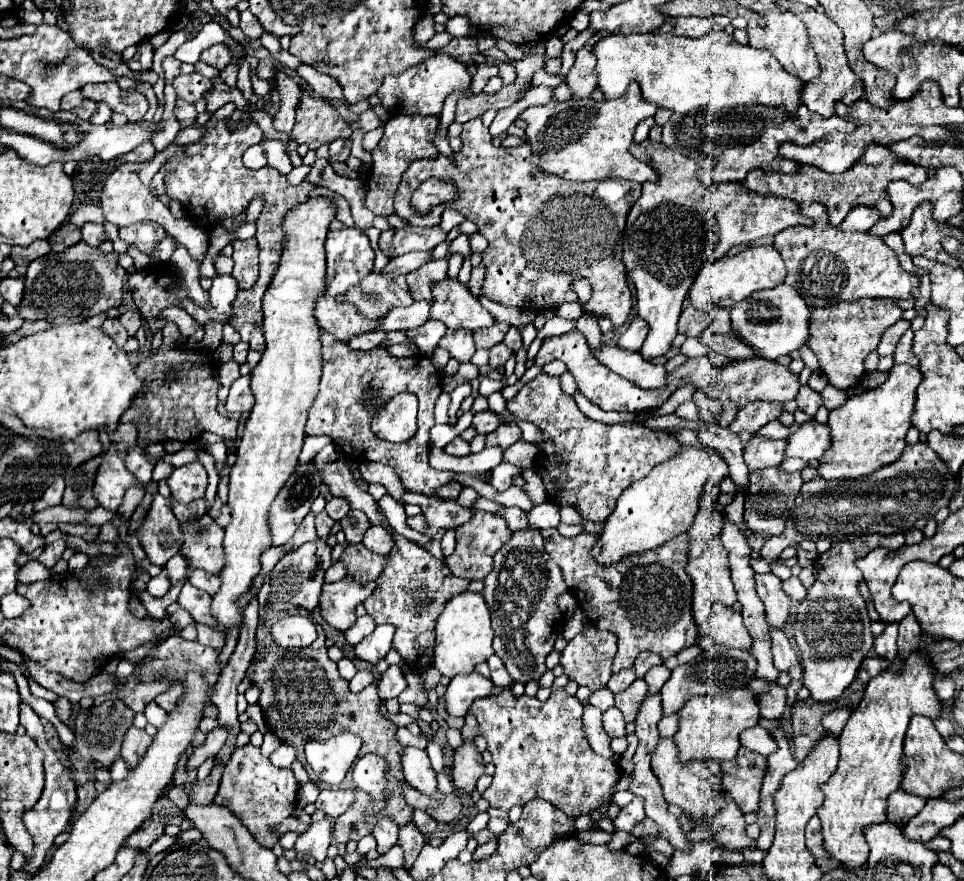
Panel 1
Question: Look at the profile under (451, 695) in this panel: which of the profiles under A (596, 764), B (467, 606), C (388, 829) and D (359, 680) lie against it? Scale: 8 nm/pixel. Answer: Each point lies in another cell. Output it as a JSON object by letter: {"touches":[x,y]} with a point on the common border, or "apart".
{"A":{"touches":[476,699]},"B":{"touches":[463,673]},"C":"apart","D":"apart"}

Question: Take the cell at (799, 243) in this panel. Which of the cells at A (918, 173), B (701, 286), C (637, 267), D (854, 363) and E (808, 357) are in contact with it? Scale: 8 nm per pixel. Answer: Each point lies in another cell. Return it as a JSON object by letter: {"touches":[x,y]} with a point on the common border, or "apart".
{"A":{"touches":[851,209]},"B":{"touches":[782,261]},"C":{"touches":[782,230]},"D":{"touches":[852,300]},"E":"apart"}

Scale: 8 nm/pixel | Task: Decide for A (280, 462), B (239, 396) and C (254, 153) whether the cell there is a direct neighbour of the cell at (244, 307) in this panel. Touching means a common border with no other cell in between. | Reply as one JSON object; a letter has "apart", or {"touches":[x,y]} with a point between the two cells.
{"A":{"touches":[274,271]},"B":"apart","C":{"touches":[243,161]}}

